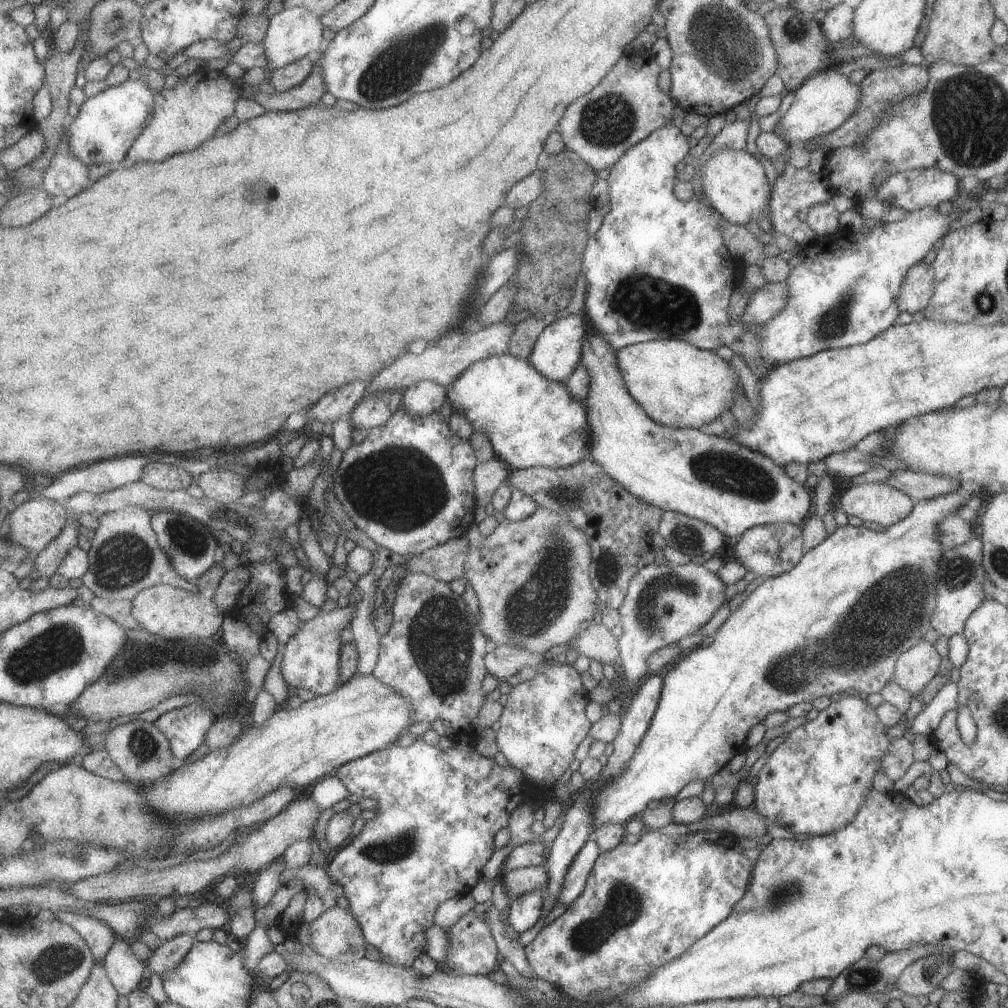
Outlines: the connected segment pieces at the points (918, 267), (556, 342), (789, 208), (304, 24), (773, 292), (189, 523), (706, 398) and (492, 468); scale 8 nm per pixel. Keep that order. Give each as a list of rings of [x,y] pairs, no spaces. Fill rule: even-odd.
[[[918,260],[906,273],[900,294],[898,308],[900,312],[914,314],[928,307],[929,300],[934,296],[934,266],[924,260]]]
[[[572,313],[568,316],[553,319],[551,325],[548,326],[548,330],[542,334],[542,338],[538,341],[534,354],[529,359],[550,380],[566,383],[582,366],[585,348],[584,340],[586,340],[587,335],[588,328],[586,328],[586,320],[583,318],[583,313]]]
[[[788,163],[784,170],[778,174],[771,192],[768,214],[772,222],[772,232],[794,238],[800,249],[808,246],[810,242],[818,240],[819,235],[808,226],[807,222],[803,221],[804,212],[816,203],[832,202],[834,195],[835,192],[829,186],[828,178],[824,177],[821,171],[812,173],[808,167],[798,169]]]
[[[305,6],[286,9],[271,16],[269,35],[264,42],[268,51],[268,60],[270,60],[270,71],[286,68],[304,57],[322,54],[326,47],[324,28],[326,25],[322,17]]]
[[[786,282],[768,283],[750,296],[742,315],[742,322],[746,326],[750,326],[750,324],[758,326],[758,324],[766,323],[767,320],[772,320],[784,310],[786,300],[788,300]]]
[[[170,511],[154,512],[152,520],[156,532],[159,532],[160,544],[164,552],[172,557],[172,564],[175,564],[180,576],[184,576],[186,580],[199,581],[221,560],[221,551],[224,547],[218,541],[216,532],[203,521],[189,514]]]
[[[664,339],[633,344],[617,352],[619,366],[631,395],[658,424],[674,428],[702,428],[704,424],[718,422],[724,412],[731,410],[737,390],[742,387],[740,375],[730,361],[726,361],[715,351],[696,348],[686,341]]]
[[[498,456],[479,464],[475,476],[479,506],[486,508],[488,504],[493,504],[496,493],[509,481],[511,472],[511,468]]]

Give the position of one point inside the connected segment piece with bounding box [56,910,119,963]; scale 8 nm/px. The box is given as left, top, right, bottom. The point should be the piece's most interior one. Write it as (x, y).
(102, 937)

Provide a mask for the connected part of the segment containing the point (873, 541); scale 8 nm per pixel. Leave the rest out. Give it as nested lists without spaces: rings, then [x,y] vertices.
[[[961,487],[954,490],[954,492],[944,494],[944,496],[936,496],[936,498],[930,498],[930,500],[920,500],[920,502],[915,503],[908,518],[888,527],[883,527],[881,532],[863,526],[857,527],[848,524],[844,527],[838,527],[834,533],[826,537],[824,542],[805,551],[800,562],[792,570],[775,577],[765,578],[764,582],[740,604],[740,608],[731,612],[726,622],[718,628],[718,632],[713,637],[714,642],[710,646],[700,645],[691,651],[686,651],[673,666],[670,666],[662,674],[663,687],[659,705],[654,718],[652,718],[647,735],[640,742],[640,748],[636,750],[634,758],[628,762],[628,768],[624,768],[622,776],[616,776],[616,780],[604,782],[600,786],[600,790],[596,790],[596,808],[592,808],[594,816],[596,816],[596,829],[600,828],[602,824],[610,824],[610,822],[612,824],[627,824],[631,819],[641,816],[652,800],[666,801],[674,798],[684,786],[697,779],[704,782],[704,788],[714,791],[713,776],[724,769],[736,754],[746,752],[746,738],[750,728],[758,724],[758,722],[762,723],[762,720],[772,712],[788,711],[791,706],[799,702],[813,702],[816,698],[830,697],[832,694],[839,692],[865,697],[884,690],[888,683],[891,682],[892,676],[894,676],[898,658],[906,650],[910,650],[912,646],[924,641],[924,635],[932,629],[930,619],[934,616],[934,610],[936,610],[938,564],[940,564],[942,554],[944,554],[944,548],[938,540],[938,524],[946,516],[958,515],[958,510],[965,505],[982,504],[989,494],[986,487],[981,487],[979,491],[966,490]]]

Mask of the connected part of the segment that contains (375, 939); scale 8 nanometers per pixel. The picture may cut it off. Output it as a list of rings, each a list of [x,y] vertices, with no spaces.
[[[456,731],[451,737],[454,742],[452,748],[444,750],[442,746],[432,746],[428,744],[422,736],[409,747],[400,746],[398,744],[391,745],[386,749],[373,752],[371,755],[359,758],[358,760],[348,762],[343,767],[340,767],[335,775],[339,776],[350,789],[351,794],[358,796],[366,796],[366,798],[374,798],[380,803],[377,809],[377,817],[367,821],[367,824],[360,835],[358,835],[348,846],[344,847],[328,864],[330,876],[335,884],[343,885],[344,894],[349,899],[351,910],[359,917],[360,924],[363,925],[365,936],[368,943],[374,945],[383,954],[383,960],[387,963],[400,964],[402,966],[414,966],[414,962],[428,952],[428,938],[426,930],[436,925],[436,910],[444,904],[446,900],[450,900],[455,896],[464,896],[471,893],[473,888],[482,882],[482,870],[484,866],[492,860],[492,856],[496,854],[496,836],[500,830],[509,828],[511,825],[512,815],[524,800],[530,800],[532,796],[532,781],[524,770],[516,768],[510,764],[502,766],[498,764],[498,760],[488,758],[485,754],[479,751],[478,738],[475,735],[476,731],[460,732]]]

